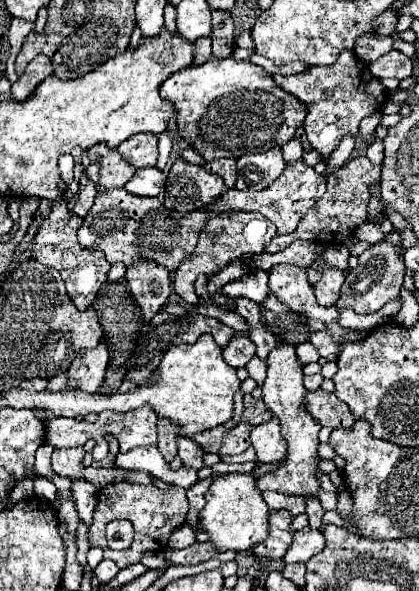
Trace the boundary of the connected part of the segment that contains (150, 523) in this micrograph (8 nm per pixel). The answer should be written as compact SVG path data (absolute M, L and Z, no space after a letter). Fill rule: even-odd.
M113 482L99 490L97 494L97 508L93 512L93 522L89 526L89 546L99 546L105 550L105 558L111 558L119 568L127 568L131 564L137 564L145 552L163 552L167 548L171 532L185 522L189 504L185 496L185 488L171 486L169 490L159 490L157 486L141 486L131 482ZM125 518L133 522L135 526L135 538L129 548L115 552L107 546L105 538L105 526L111 520Z

